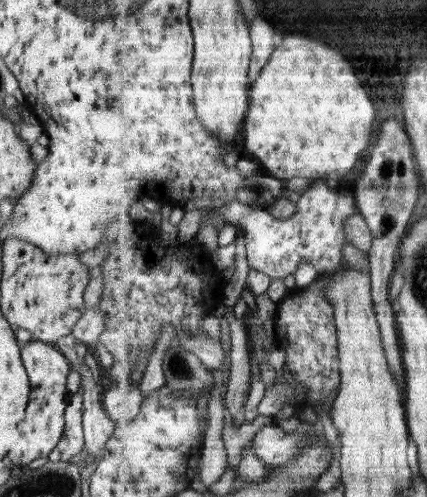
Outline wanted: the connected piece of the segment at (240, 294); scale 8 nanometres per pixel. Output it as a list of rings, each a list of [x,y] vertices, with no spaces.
[[[239,229],[235,241],[238,242],[235,253],[235,272],[230,277],[228,288],[228,303],[226,308],[234,310],[244,298],[244,291],[250,284],[250,270],[253,269],[249,259],[249,248],[244,230]]]

